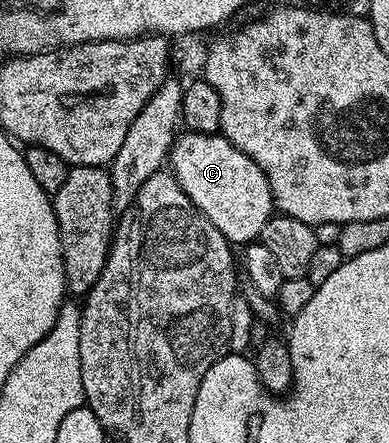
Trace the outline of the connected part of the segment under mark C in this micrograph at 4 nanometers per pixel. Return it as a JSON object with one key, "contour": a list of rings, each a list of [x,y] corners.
{"contour":[[[184,131],[176,135],[175,143],[171,146],[169,168],[193,206],[204,212],[209,222],[213,222],[213,226],[217,226],[217,230],[221,230],[221,234],[233,246],[246,246],[262,237],[265,222],[269,222],[276,211],[275,199],[271,193],[269,178],[265,178],[261,166],[257,166],[257,162],[253,162],[249,154],[237,150],[237,146],[230,144],[221,134],[210,136]]]}

